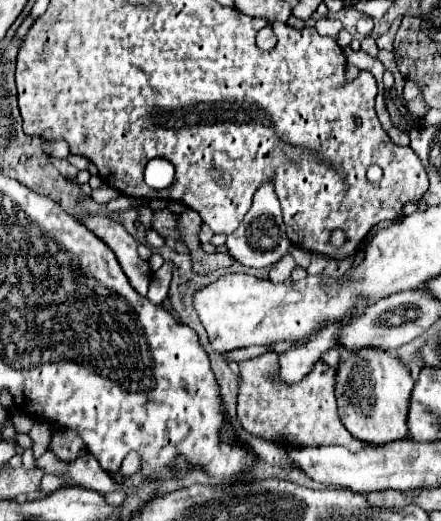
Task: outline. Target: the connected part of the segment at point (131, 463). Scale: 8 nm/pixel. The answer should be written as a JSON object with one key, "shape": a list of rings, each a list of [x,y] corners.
{"shape":[[[132,451],[124,459],[117,473],[121,474],[124,478],[126,478],[136,473],[139,470],[139,467],[140,467],[140,457],[137,453]]]}

